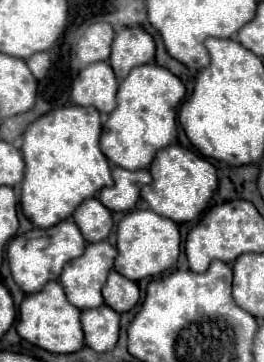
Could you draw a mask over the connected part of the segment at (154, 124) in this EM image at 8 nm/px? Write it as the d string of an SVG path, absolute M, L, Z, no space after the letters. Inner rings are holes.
M147 63L135 67L119 85L117 107L103 125L101 151L123 169L147 169L155 153L177 139L177 107L185 97L185 85L169 69Z

